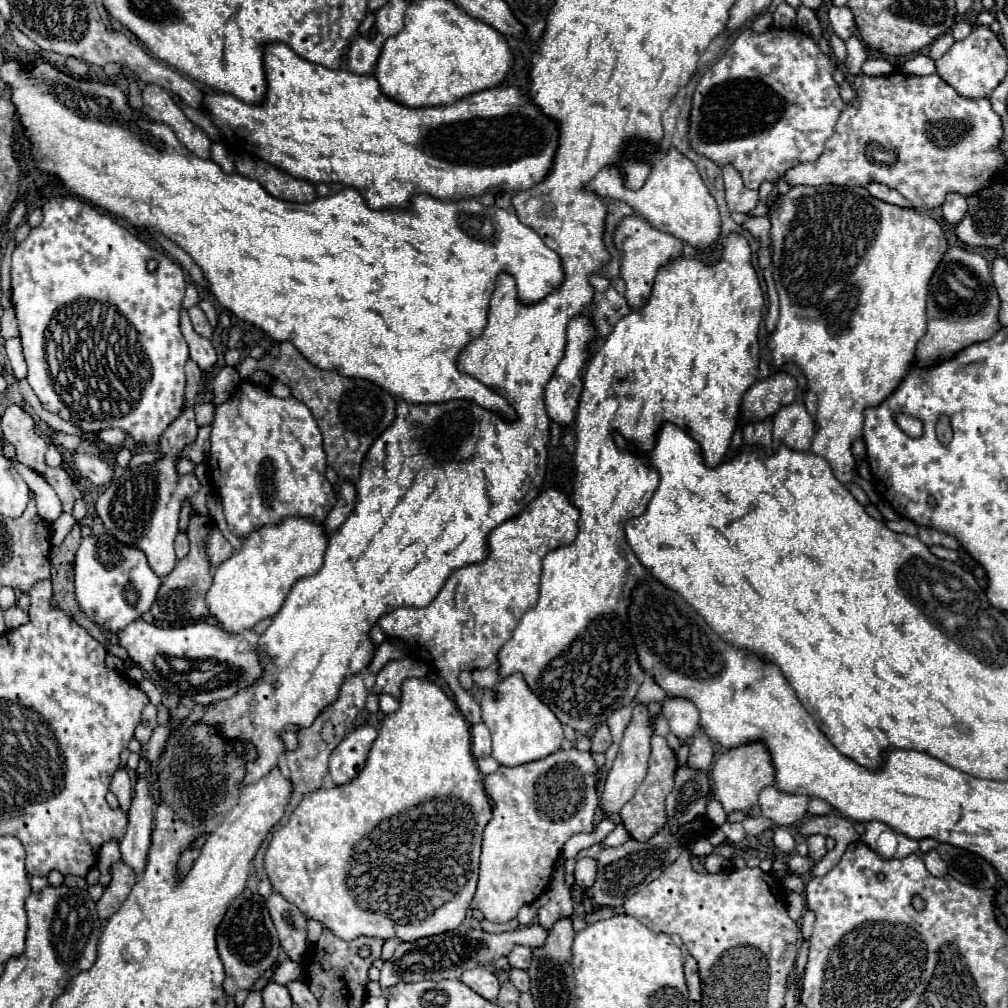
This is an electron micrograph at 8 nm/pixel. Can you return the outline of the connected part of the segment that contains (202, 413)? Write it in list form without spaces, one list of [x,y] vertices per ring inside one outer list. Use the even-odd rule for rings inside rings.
[[[200,403],[194,406],[196,421],[198,425],[206,425],[214,419],[214,405],[212,403]]]

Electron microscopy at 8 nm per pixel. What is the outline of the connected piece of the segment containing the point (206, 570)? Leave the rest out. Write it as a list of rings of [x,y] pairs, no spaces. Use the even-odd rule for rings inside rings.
[[[196,515],[190,519],[190,527],[188,527],[190,553],[186,555],[186,559],[178,559],[174,571],[164,577],[158,597],[150,609],[154,619],[176,623],[176,621],[196,621],[202,617],[210,617],[210,611],[206,607],[206,593],[212,585],[212,571],[210,571],[210,561],[206,553],[206,541],[212,533],[212,527],[214,527],[214,521],[208,515]]]

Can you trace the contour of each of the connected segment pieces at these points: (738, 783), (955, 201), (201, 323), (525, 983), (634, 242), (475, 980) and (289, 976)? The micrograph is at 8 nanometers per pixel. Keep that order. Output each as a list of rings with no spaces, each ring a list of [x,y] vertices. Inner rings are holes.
[[[750,741],[732,749],[726,749],[712,767],[712,781],[714,781],[714,799],[718,799],[726,813],[732,811],[746,811],[758,803],[758,793],[774,783],[774,765],[770,751],[764,741]]]
[[[948,193],[946,201],[942,205],[942,215],[948,223],[956,225],[966,213],[966,197],[960,193]]]
[[[194,305],[192,309],[188,309],[188,313],[190,313],[190,319],[192,319],[194,331],[200,333],[202,337],[210,337],[212,335],[212,327],[208,325],[208,319],[206,319],[204,311],[198,305]]]
[[[510,969],[510,981],[514,983],[514,987],[518,991],[528,991],[528,987],[530,987],[530,977],[522,969]]]
[[[626,217],[614,235],[616,235],[616,239],[620,239],[620,235],[626,237],[620,245],[620,249],[624,251],[620,275],[626,281],[626,301],[628,301],[630,309],[640,309],[650,299],[654,277],[656,277],[658,269],[662,269],[664,265],[672,263],[674,259],[678,259],[682,255],[682,241],[670,233],[664,233],[664,231],[652,227],[642,217]]]
[[[484,967],[462,973],[460,981],[466,983],[472,991],[476,991],[478,995],[482,995],[488,1001],[496,1001],[496,997],[498,997],[498,991],[500,991],[498,977],[492,971],[484,969]]]
[[[284,959],[284,961],[278,965],[272,981],[278,981],[278,983],[286,985],[288,981],[298,979],[300,973],[302,973],[302,965],[300,965],[300,963],[296,963],[296,961],[292,961],[292,959]]]

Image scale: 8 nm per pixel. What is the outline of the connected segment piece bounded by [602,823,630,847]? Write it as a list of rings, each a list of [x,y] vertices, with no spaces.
[[[618,823],[616,829],[602,841],[602,845],[604,845],[604,847],[620,847],[620,845],[624,845],[628,839],[630,839],[628,831],[624,829],[622,823]]]

